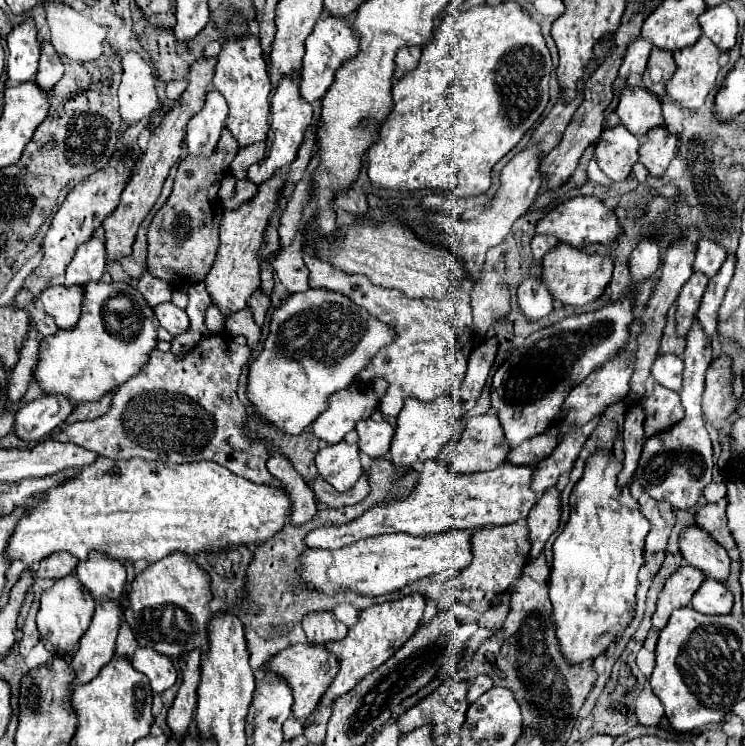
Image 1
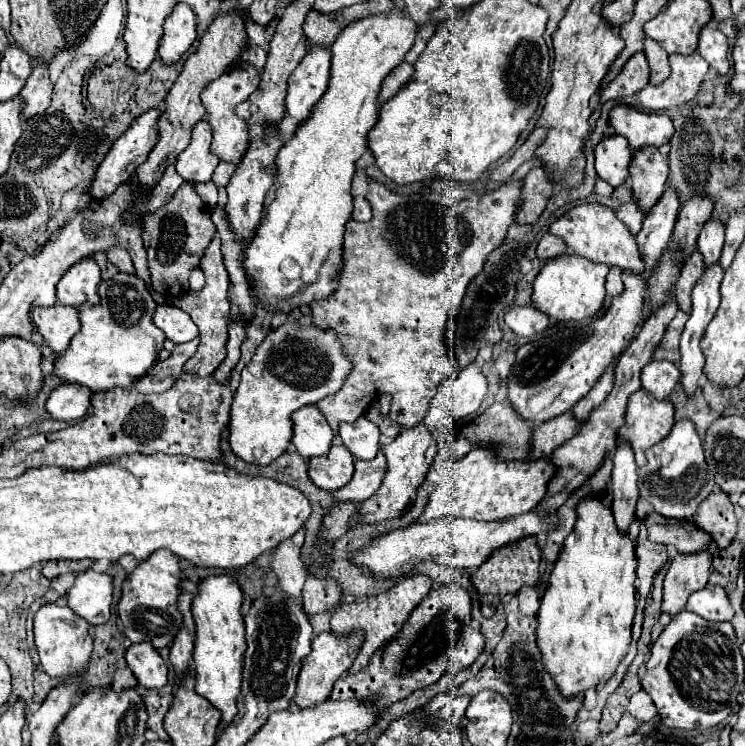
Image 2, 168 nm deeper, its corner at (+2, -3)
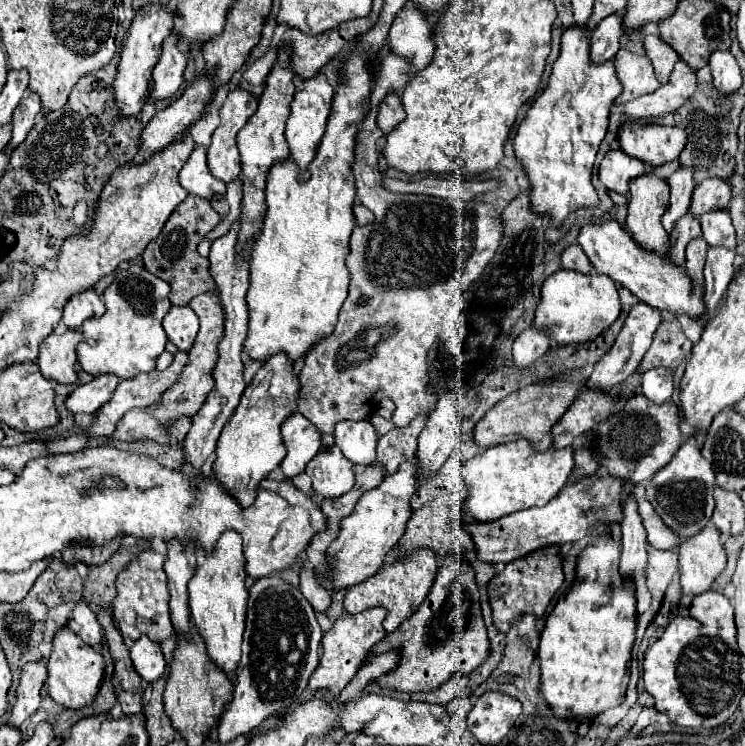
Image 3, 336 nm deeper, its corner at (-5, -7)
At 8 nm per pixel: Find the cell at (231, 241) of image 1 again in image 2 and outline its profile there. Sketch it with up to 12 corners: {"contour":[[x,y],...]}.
{"contour":[[221,239],[201,259],[205,287],[169,296],[201,333],[183,371],[207,377],[227,355],[231,281]]}

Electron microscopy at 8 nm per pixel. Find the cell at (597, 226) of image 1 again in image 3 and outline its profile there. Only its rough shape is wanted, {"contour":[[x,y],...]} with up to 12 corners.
{"contour":[[616,221],[584,225],[594,273],[642,303],[698,319],[702,285]]}

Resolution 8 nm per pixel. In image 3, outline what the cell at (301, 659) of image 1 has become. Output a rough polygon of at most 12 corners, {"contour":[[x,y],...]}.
{"contour":[[384,607],[336,619],[310,691],[336,697],[386,635]]}

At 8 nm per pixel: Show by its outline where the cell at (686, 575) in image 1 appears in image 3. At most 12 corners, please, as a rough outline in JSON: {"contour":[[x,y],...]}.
{"contour":[[708,525],[680,545],[684,595],[710,589],[726,567],[722,535]]}

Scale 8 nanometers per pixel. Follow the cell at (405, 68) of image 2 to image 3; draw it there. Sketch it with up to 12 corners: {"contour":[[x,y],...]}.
{"contour":[[390,93],[378,109],[378,127],[388,135],[400,121],[404,109],[400,97]]}

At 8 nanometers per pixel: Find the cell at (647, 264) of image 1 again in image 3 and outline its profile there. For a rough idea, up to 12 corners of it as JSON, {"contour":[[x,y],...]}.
{"contour":[[678,167],[666,177],[670,203],[662,225],[670,233],[688,213],[694,191],[690,167]]}

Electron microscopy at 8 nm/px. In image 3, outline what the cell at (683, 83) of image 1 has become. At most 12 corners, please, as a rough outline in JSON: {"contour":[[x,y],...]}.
{"contour":[[678,61],[666,85],[624,103],[634,121],[682,107],[696,91],[696,73]]}

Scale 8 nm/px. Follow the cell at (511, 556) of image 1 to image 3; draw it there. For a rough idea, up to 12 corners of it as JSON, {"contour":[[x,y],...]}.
{"contour":[[558,545],[516,559],[488,583],[494,625],[542,617],[564,583]]}

